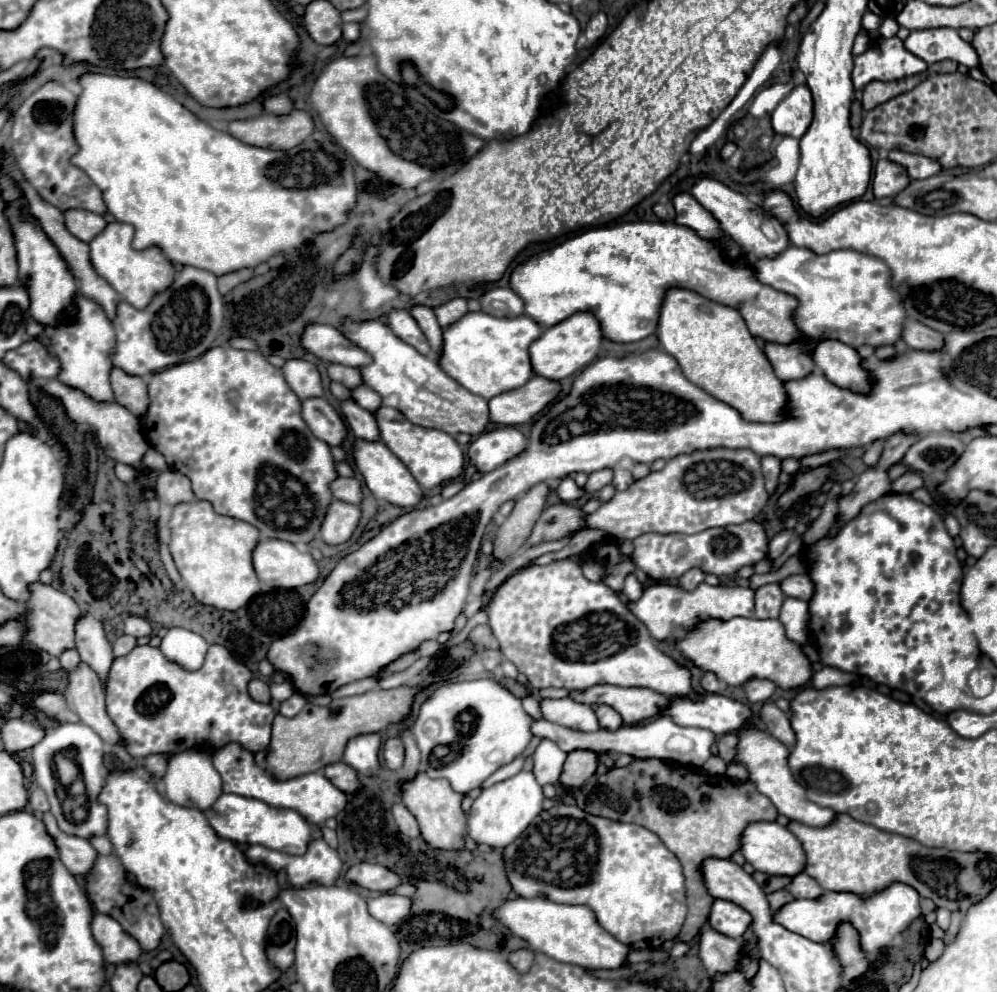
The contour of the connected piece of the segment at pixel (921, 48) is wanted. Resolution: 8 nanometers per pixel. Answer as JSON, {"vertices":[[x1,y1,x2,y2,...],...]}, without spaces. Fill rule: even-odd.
{"vertices":[[939,27,939,29,917,29,905,39,905,49,917,55,919,59,931,63,951,59,959,65,973,69,979,65,977,51,971,47,971,43,963,41,959,33,951,27]]}

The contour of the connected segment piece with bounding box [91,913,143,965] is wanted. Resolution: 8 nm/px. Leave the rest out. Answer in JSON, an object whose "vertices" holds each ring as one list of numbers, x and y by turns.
{"vertices":[[97,913,91,923,91,929,93,929,95,941,103,947,103,957,107,963,119,965,119,963,137,961,141,957,143,951,139,947,139,941,127,935,121,923,111,915]]}

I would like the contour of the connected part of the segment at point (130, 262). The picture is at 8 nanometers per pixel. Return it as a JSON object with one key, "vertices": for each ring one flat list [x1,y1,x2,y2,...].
{"vertices":[[109,223,91,243,91,263,95,267,95,271,127,301,131,303,133,307,137,309,143,309,147,307,147,303,151,303,151,299,159,293,159,291,165,291,169,285,171,285,171,279,175,279,175,267,173,263,163,255,163,251,159,247,147,247,143,251,135,251,131,247,131,241,133,241,133,227,127,225,127,223]]}

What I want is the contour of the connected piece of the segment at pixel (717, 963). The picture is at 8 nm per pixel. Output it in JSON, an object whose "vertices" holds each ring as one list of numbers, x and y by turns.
{"vertices":[[713,929,701,931,699,957,709,975,735,971,739,967,739,955,743,955,743,943,739,939,731,939]]}

